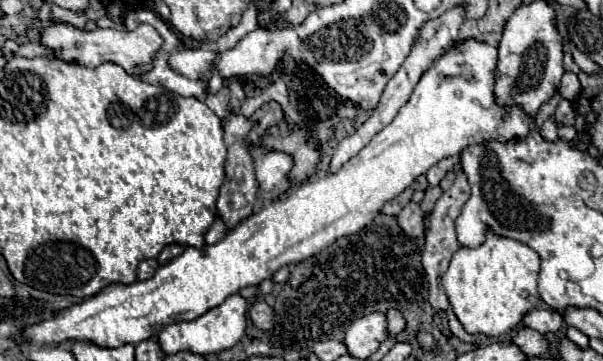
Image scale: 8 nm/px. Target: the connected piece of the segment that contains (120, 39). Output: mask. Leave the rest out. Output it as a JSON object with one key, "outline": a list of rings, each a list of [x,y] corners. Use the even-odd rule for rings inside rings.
{"outline":[[[52,22],[42,34],[40,44],[52,52],[54,58],[62,62],[78,62],[86,68],[94,68],[102,62],[116,62],[122,64],[128,74],[146,72],[150,70],[154,52],[162,46],[162,38],[156,34],[156,30],[148,24],[140,24],[136,30],[114,30],[114,28],[96,28],[96,30],[82,30],[72,26],[70,22]]]}

